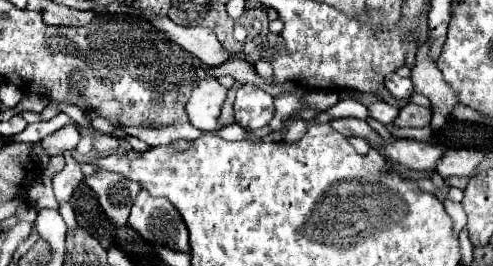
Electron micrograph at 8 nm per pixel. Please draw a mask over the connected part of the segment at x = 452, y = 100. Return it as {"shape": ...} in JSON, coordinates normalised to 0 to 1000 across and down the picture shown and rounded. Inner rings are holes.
{"shape":[[[866,150],[846,188],[846,241],[834,263],[838,323],[850,353],[866,361],[874,383],[876,444],[874,481],[895,481],[907,451],[907,429],[931,391],[927,346],[903,308],[895,263],[886,256],[886,233],[870,211],[874,150]]]}

